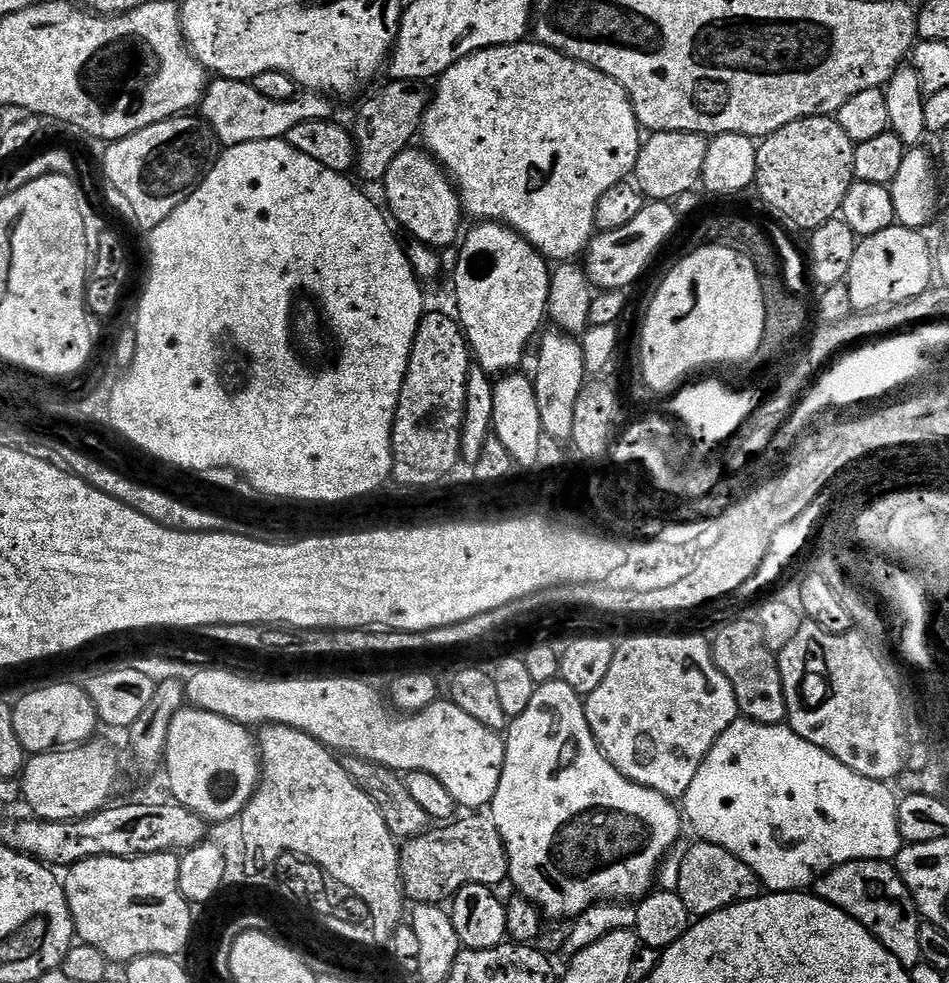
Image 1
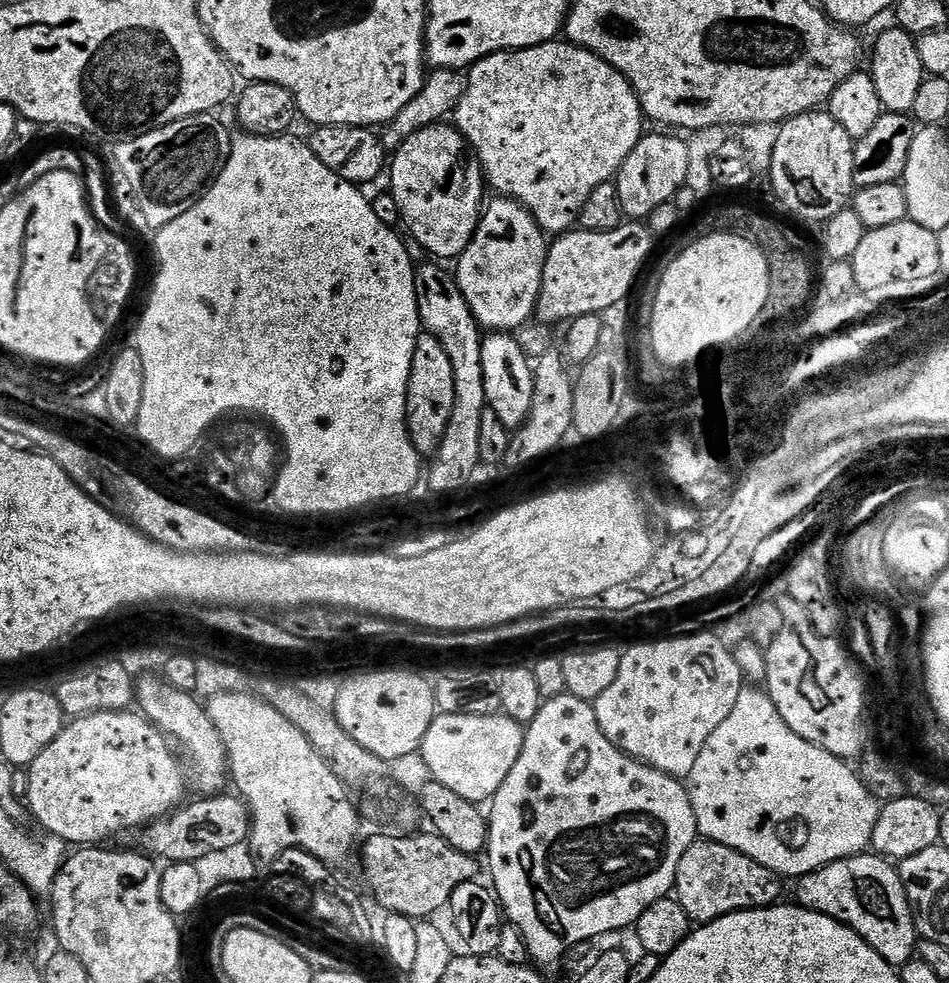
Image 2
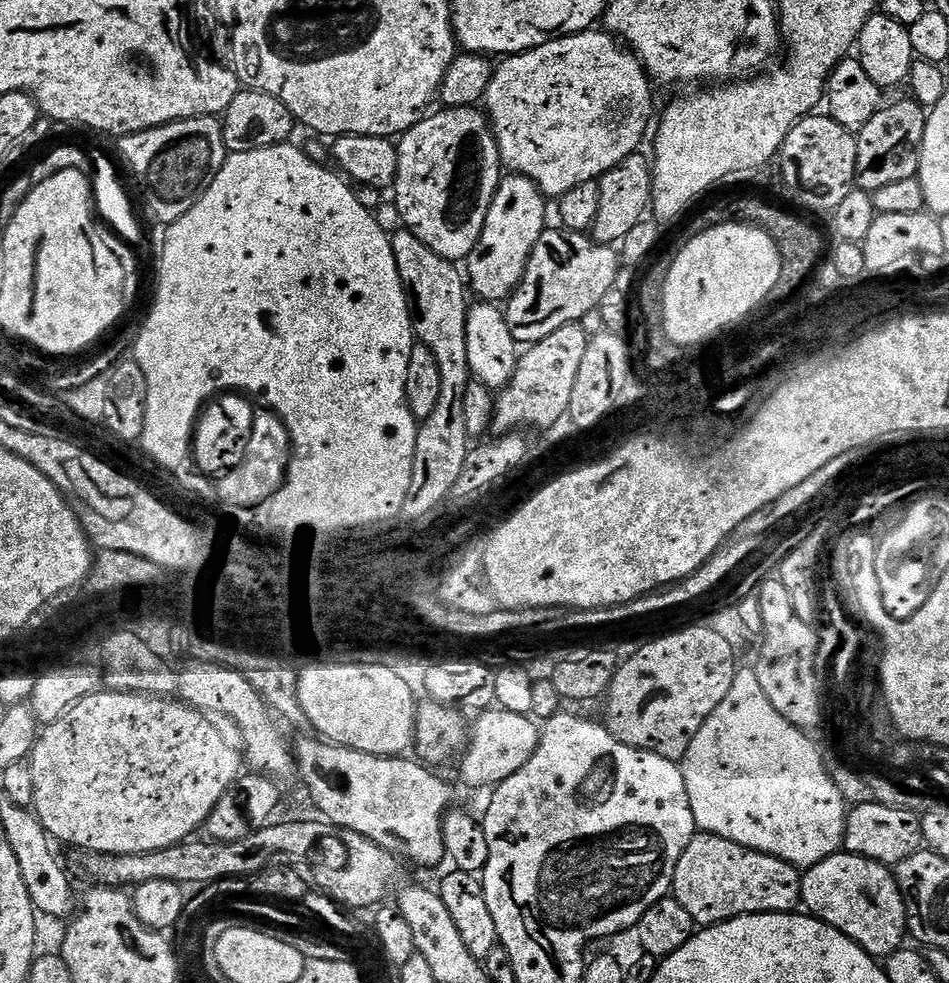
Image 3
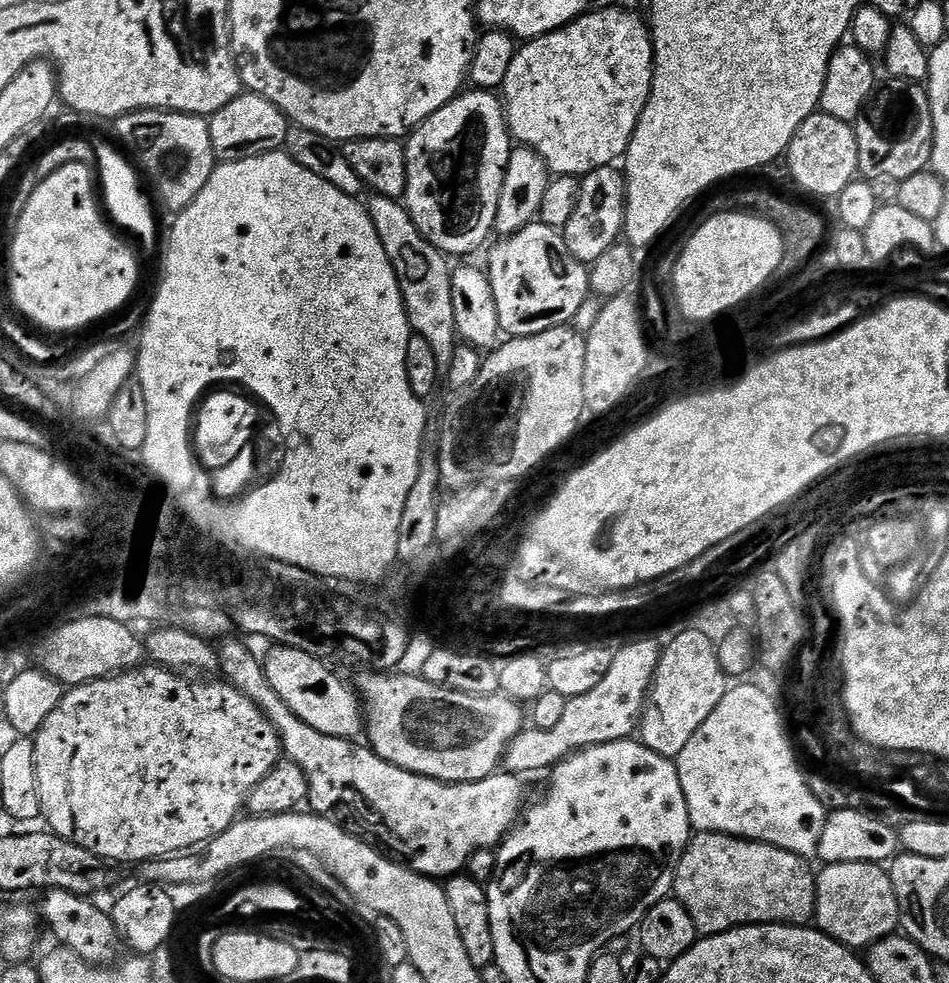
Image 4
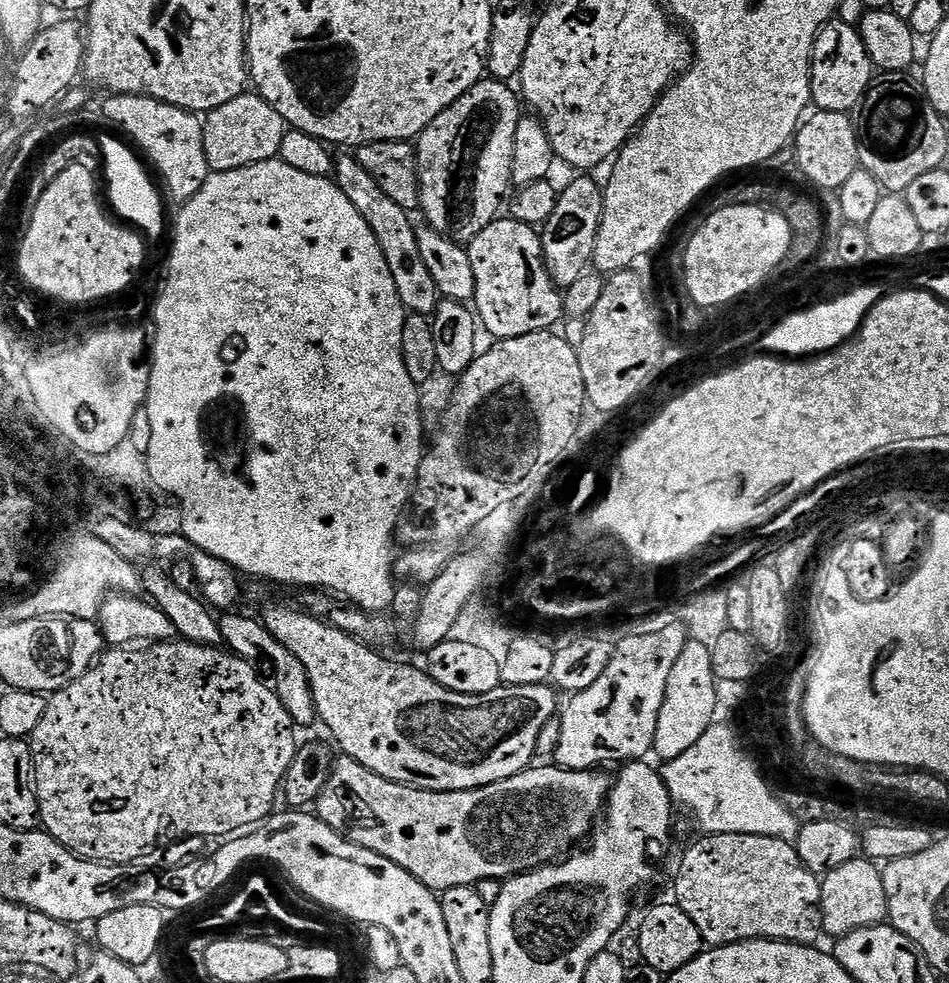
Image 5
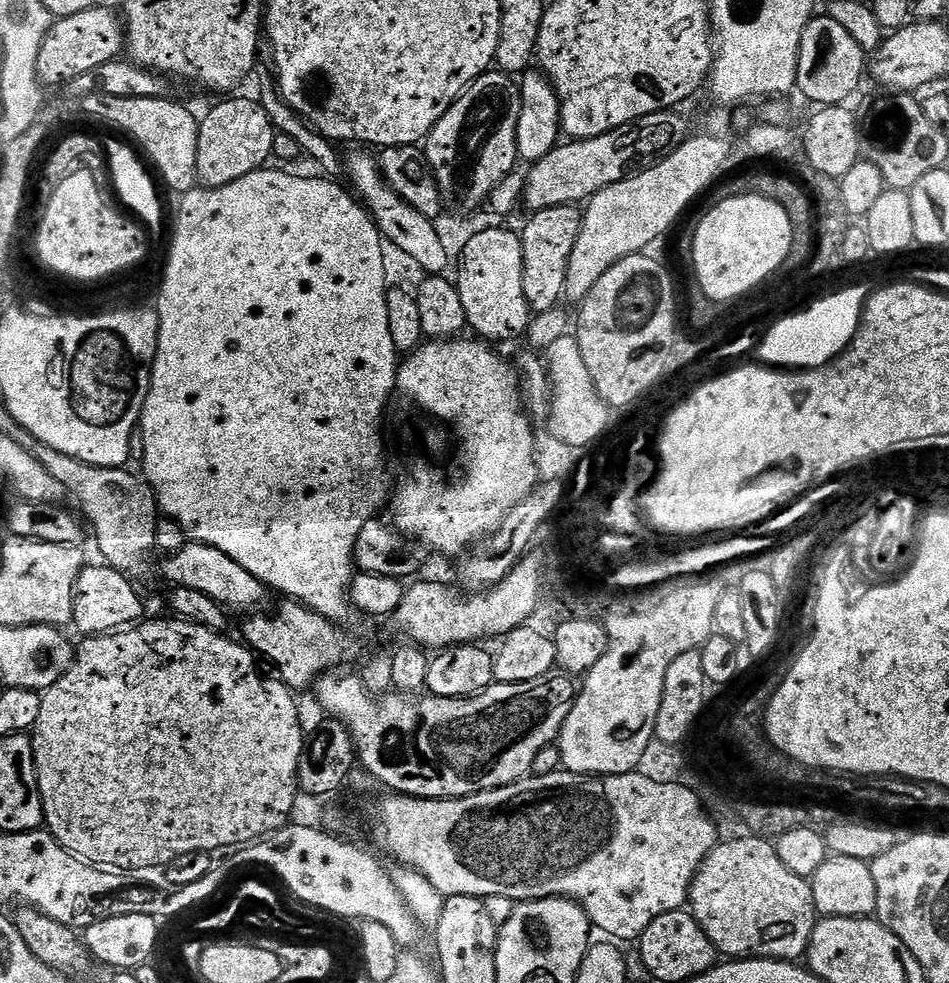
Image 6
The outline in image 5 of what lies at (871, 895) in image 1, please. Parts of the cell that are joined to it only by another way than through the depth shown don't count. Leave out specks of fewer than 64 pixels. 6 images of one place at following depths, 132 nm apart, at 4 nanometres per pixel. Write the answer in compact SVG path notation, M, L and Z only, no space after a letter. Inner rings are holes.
M857 858L838 866L820 882L820 905L825 937L839 938L854 930L869 928L888 920L888 903L883 871L867 858Z

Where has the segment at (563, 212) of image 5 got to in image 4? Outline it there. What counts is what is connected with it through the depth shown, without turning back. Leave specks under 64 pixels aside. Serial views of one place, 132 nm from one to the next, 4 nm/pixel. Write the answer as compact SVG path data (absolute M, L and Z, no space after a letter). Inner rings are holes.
M609 166L589 172L580 180L578 206L574 215L562 230L566 247L570 254L581 264L592 265L610 246L621 239L624 231L624 215L626 214L626 190L624 174L619 167Z

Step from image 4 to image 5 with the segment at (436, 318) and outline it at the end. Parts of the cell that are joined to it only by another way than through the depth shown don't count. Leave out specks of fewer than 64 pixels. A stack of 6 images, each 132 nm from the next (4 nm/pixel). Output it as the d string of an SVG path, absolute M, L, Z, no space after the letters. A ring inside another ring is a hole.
M340 155L334 164L334 179L339 189L346 194L354 208L359 210L367 225L374 230L379 245L382 246L386 262L390 267L390 274L394 276L394 284L398 289L399 298L405 309L417 315L430 316L436 311L440 301L439 288L426 267L422 252L418 249L415 223L412 224L409 211L404 209L392 198L387 197L378 187L378 182L366 173L362 165L357 162L355 155Z

